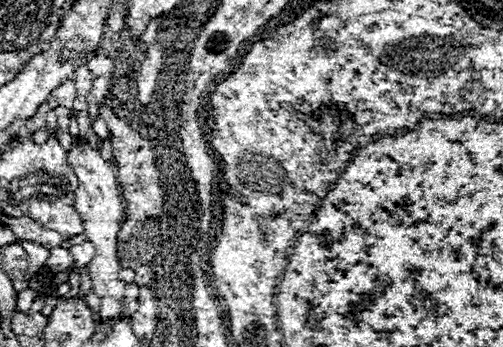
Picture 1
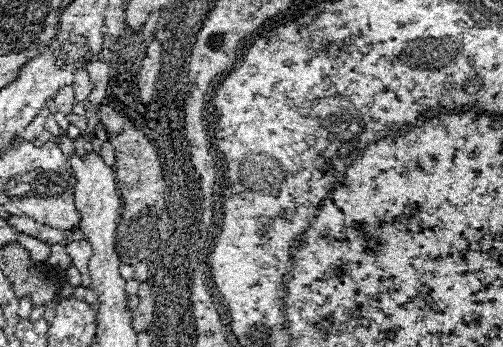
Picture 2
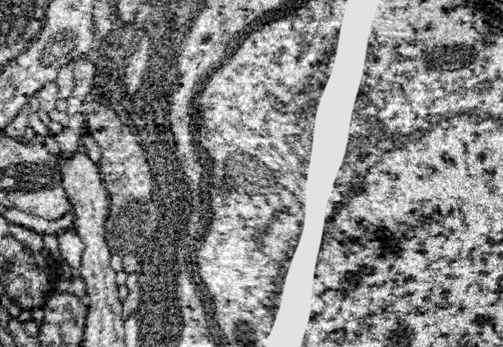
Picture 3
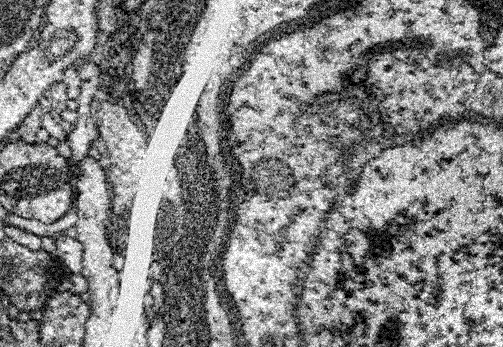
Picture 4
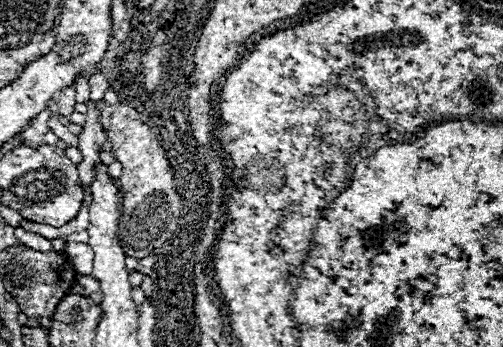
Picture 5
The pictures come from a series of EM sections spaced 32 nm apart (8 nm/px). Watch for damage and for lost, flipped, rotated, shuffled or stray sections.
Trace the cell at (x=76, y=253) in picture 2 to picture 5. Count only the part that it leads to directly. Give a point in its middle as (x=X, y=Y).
(x=80, y=254)

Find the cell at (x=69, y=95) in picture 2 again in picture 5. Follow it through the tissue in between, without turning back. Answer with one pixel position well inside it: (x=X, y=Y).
(x=66, y=100)

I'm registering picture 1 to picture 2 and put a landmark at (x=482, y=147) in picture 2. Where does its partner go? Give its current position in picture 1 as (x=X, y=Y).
(x=477, y=151)

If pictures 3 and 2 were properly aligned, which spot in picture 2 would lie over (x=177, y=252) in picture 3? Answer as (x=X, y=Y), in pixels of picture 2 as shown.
(x=192, y=257)

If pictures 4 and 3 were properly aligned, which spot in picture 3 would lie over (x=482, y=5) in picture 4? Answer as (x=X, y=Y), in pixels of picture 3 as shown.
(x=483, y=5)

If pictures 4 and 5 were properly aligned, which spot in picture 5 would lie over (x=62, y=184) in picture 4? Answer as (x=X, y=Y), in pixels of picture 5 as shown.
(x=71, y=188)

